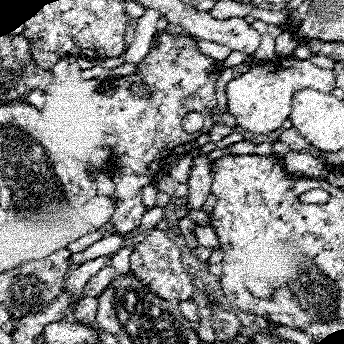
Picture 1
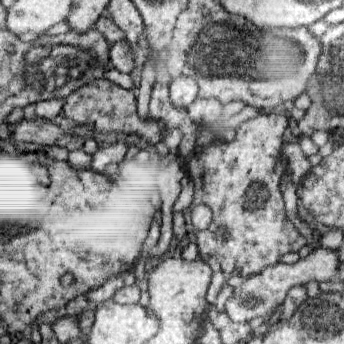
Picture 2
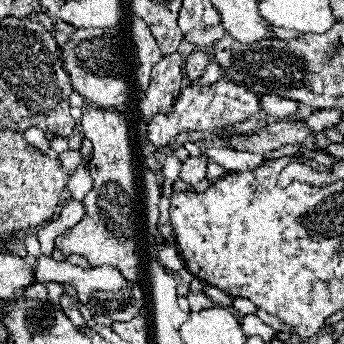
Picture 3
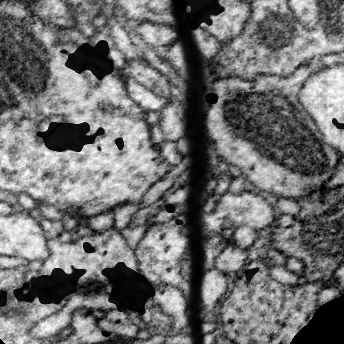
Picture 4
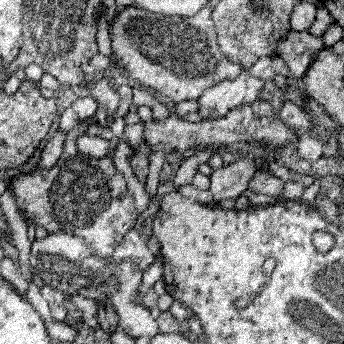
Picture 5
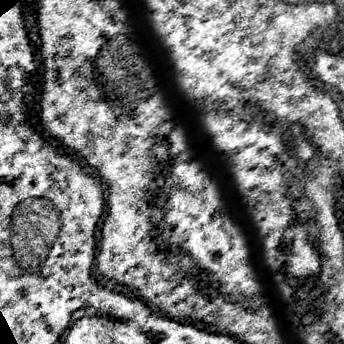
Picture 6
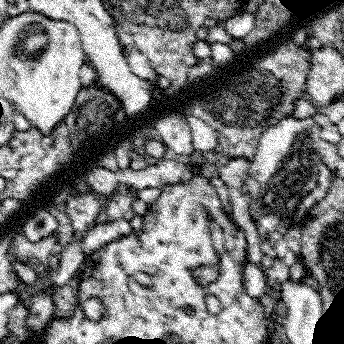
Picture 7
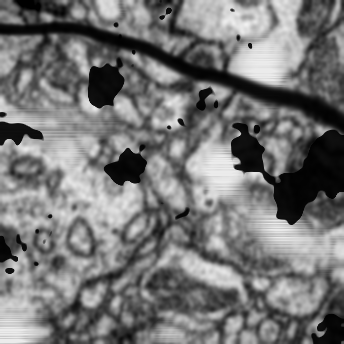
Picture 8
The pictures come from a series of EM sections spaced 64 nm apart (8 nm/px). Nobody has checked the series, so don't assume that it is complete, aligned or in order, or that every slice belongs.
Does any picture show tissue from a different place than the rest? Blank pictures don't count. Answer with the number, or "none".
6

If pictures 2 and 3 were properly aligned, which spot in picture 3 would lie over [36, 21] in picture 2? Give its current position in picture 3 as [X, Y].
[293, 21]

